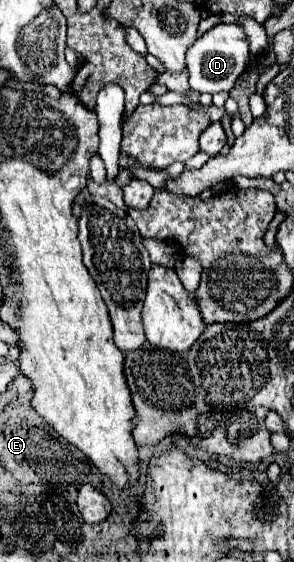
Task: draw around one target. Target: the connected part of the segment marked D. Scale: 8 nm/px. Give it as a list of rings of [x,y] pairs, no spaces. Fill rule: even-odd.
[[[218,23],[204,35],[200,35],[192,47],[186,53],[186,65],[190,73],[190,87],[198,93],[220,93],[220,91],[230,91],[236,83],[236,79],[242,75],[246,69],[246,61],[250,57],[248,41],[238,25],[226,25]]]

